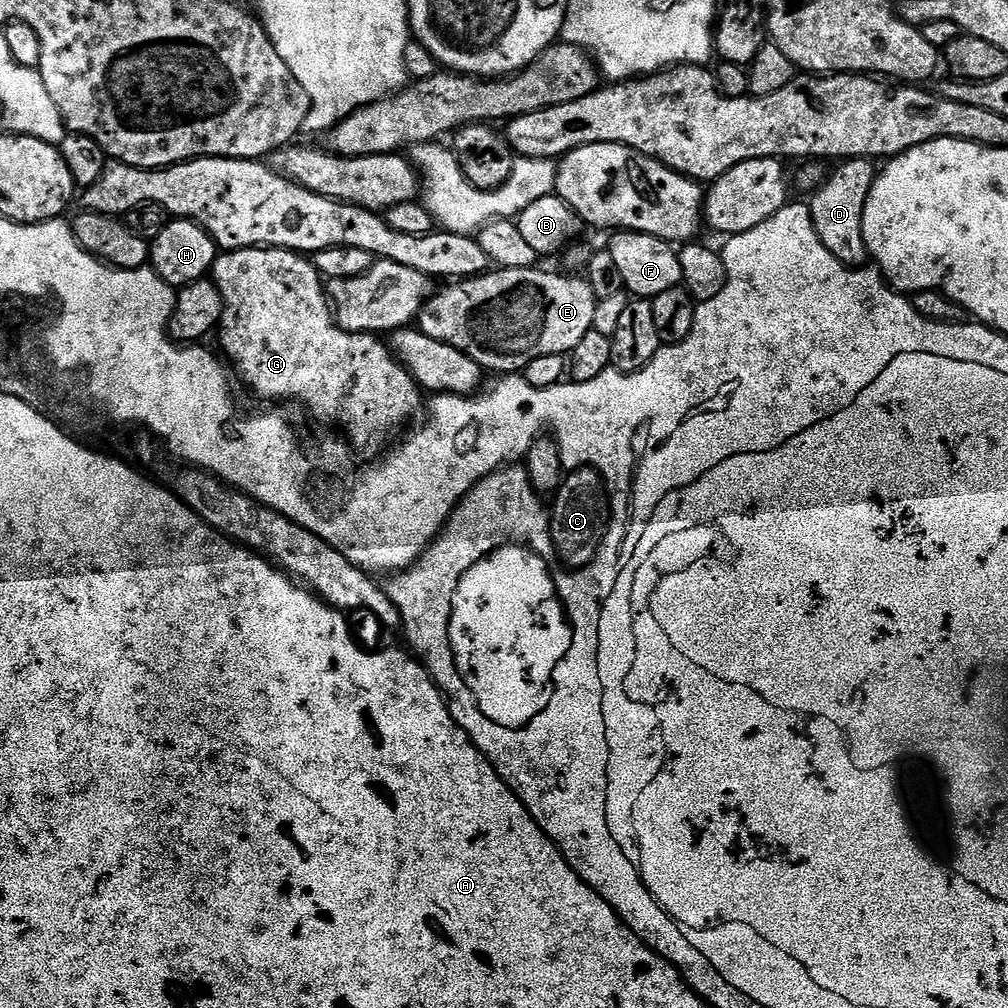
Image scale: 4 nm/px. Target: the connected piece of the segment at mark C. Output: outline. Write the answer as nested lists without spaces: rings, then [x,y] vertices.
[[[577,468],[565,475],[564,483],[554,497],[550,508],[550,537],[556,543],[556,552],[569,564],[569,569],[586,567],[598,556],[598,545],[605,539],[604,523],[608,520],[608,496],[604,493],[604,480],[595,468]]]

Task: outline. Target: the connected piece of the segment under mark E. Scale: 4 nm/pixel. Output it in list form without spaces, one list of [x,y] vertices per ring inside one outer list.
[[[542,268],[489,270],[483,276],[441,287],[444,289],[441,292],[439,289],[422,306],[418,327],[430,338],[438,338],[438,342],[446,342],[454,346],[454,350],[465,352],[488,374],[520,374],[534,358],[546,358],[546,354],[571,354],[574,346],[592,331],[596,295],[587,279],[576,274],[559,276],[556,272],[543,272]]]

